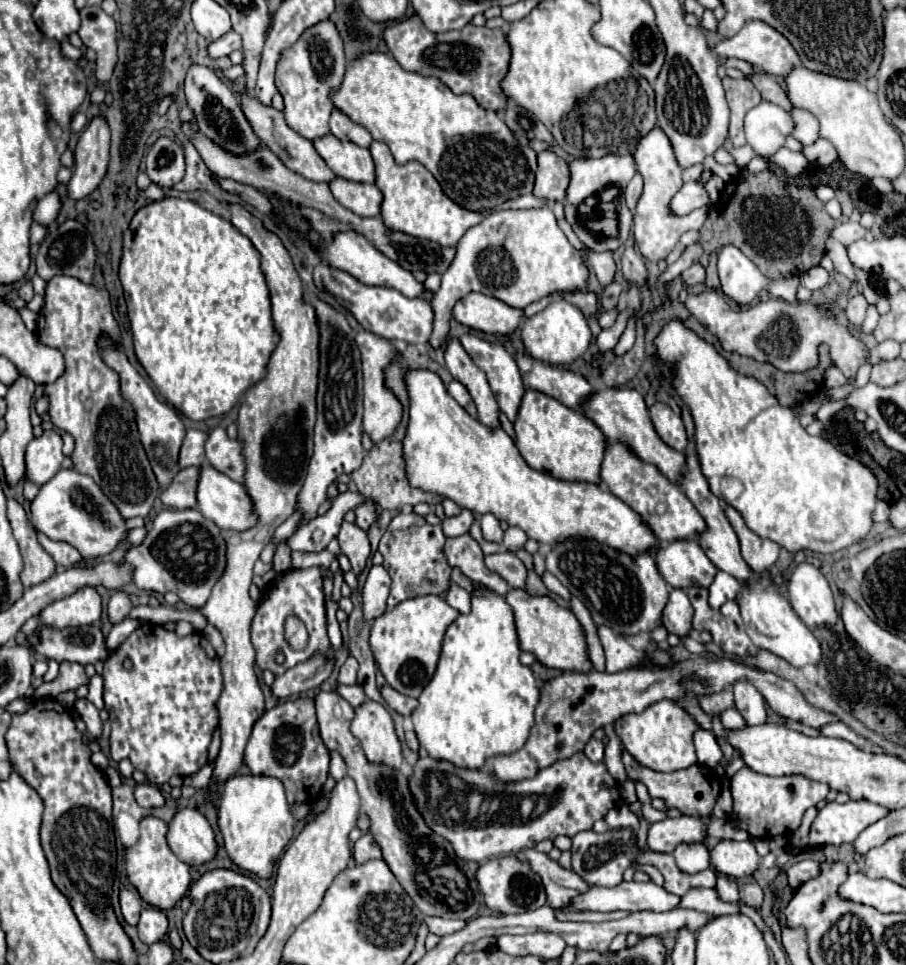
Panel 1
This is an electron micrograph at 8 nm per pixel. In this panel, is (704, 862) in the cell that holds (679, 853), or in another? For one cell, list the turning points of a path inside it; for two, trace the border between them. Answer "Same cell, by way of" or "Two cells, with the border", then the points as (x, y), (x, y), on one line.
Same cell, by way of (690, 862)

